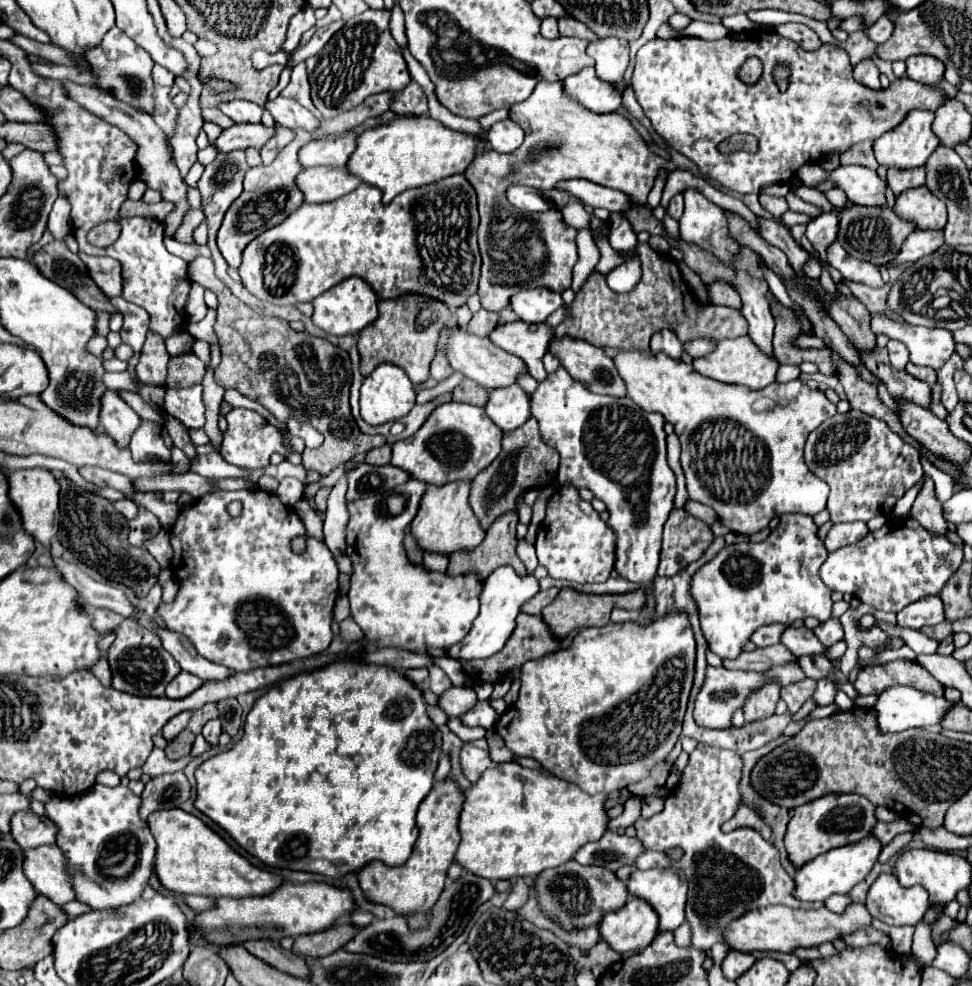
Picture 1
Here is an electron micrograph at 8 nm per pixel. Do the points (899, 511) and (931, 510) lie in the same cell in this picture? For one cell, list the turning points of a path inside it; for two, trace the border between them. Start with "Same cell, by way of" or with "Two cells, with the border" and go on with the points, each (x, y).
Two cells, with the border (909, 516), (911, 507), (913, 507), (921, 487), (923, 487), (924, 476)

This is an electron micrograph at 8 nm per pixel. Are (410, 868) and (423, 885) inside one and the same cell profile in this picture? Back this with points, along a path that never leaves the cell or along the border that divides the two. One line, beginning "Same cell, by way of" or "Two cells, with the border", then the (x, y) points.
Same cell, by way of (414, 880)

